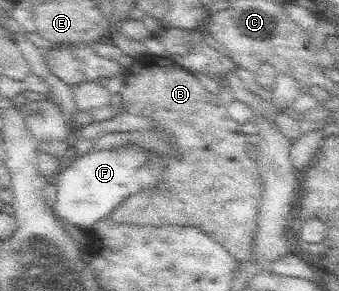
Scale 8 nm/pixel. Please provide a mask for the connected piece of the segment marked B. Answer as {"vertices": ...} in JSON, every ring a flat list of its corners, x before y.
{"vertices":[[145,54,139,56,133,64,126,69,126,82,121,91,121,106,132,114,145,115,157,121,157,131,173,135,177,139,175,149,183,155,183,161,169,159,163,169,163,179,159,177,157,187,141,189,131,197,127,197,119,207,110,215,111,219,121,225,193,225,209,233,209,237,217,239,223,248,232,253,240,263,253,261,253,245,257,238,259,227,257,215,263,197,263,179,259,173,259,164,256,157,249,157,250,149,247,134,242,129,242,124,235,121,228,114,228,106,217,96,210,93,195,75,175,63,171,56,154,56]]}

